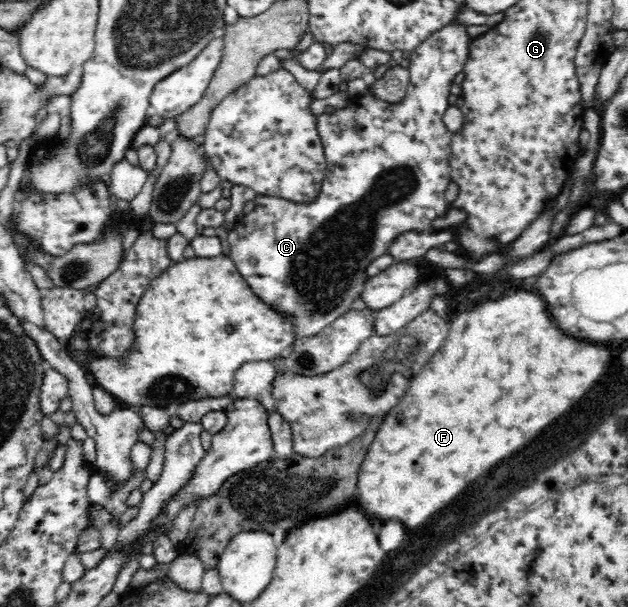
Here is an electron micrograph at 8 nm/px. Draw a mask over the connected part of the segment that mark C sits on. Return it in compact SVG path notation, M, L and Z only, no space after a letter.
M456 21L446 24L440 30L433 32L430 37L422 42L412 53L409 67L410 86L405 92L404 98L400 102L385 102L378 100L379 98L367 92L359 98L351 99L348 106L337 109L334 114L322 114L317 120L317 129L321 143L324 147L324 154L327 162L327 172L325 180L322 182L320 194L318 198L314 198L312 202L306 204L298 204L290 202L284 198L258 195L255 198L254 210L250 214L246 214L240 218L236 232L229 233L229 257L234 261L236 269L244 277L246 283L250 285L250 290L256 293L258 299L262 299L264 303L272 306L272 309L280 311L281 314L291 319L294 325L294 342L300 341L304 337L313 337L318 334L325 326L334 322L336 318L340 318L352 309L352 302L364 290L367 280L370 278L366 274L367 266L379 256L387 253L391 242L406 231L416 230L418 232L431 232L434 230L432 222L440 216L444 216L451 208L450 203L444 197L446 188L451 184L450 175L450 144L452 142L452 133L444 124L444 114L449 108L448 96L450 96L450 87L453 85L456 76L463 72L464 66L468 59L470 44L473 42L468 33L466 33L466 24L459 24Z

